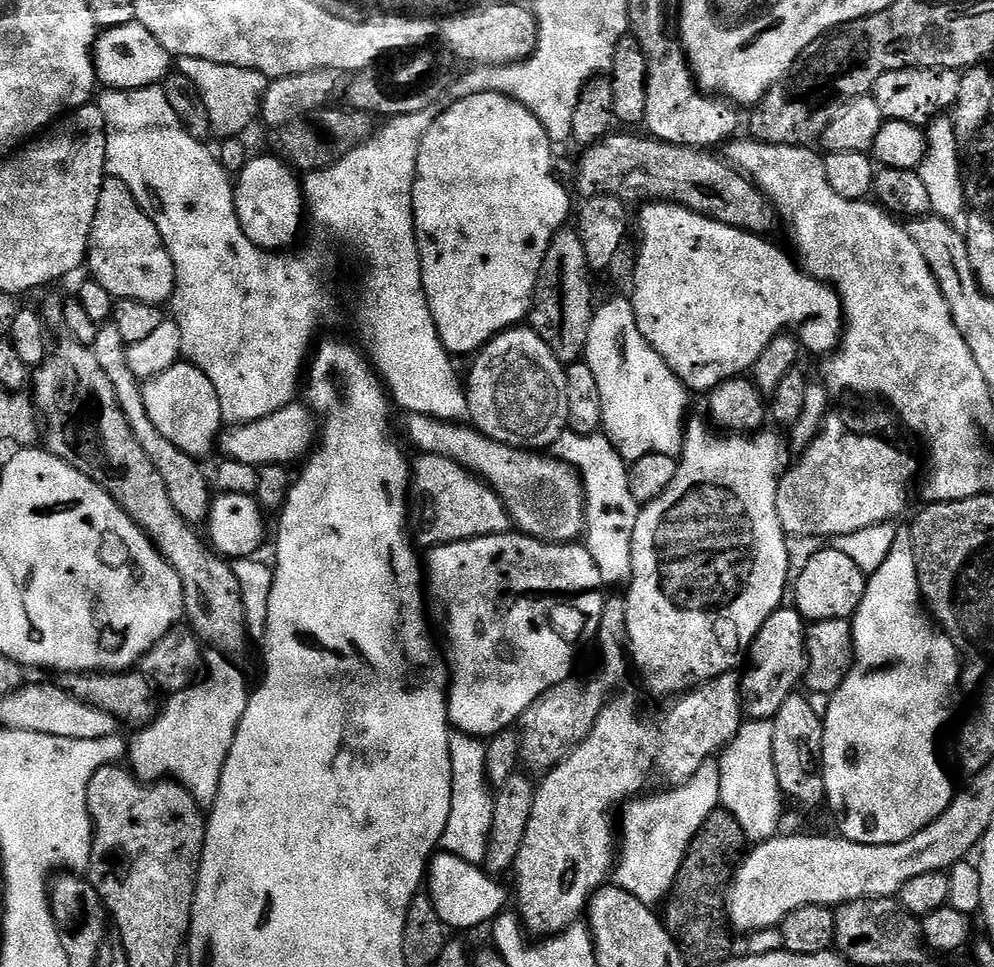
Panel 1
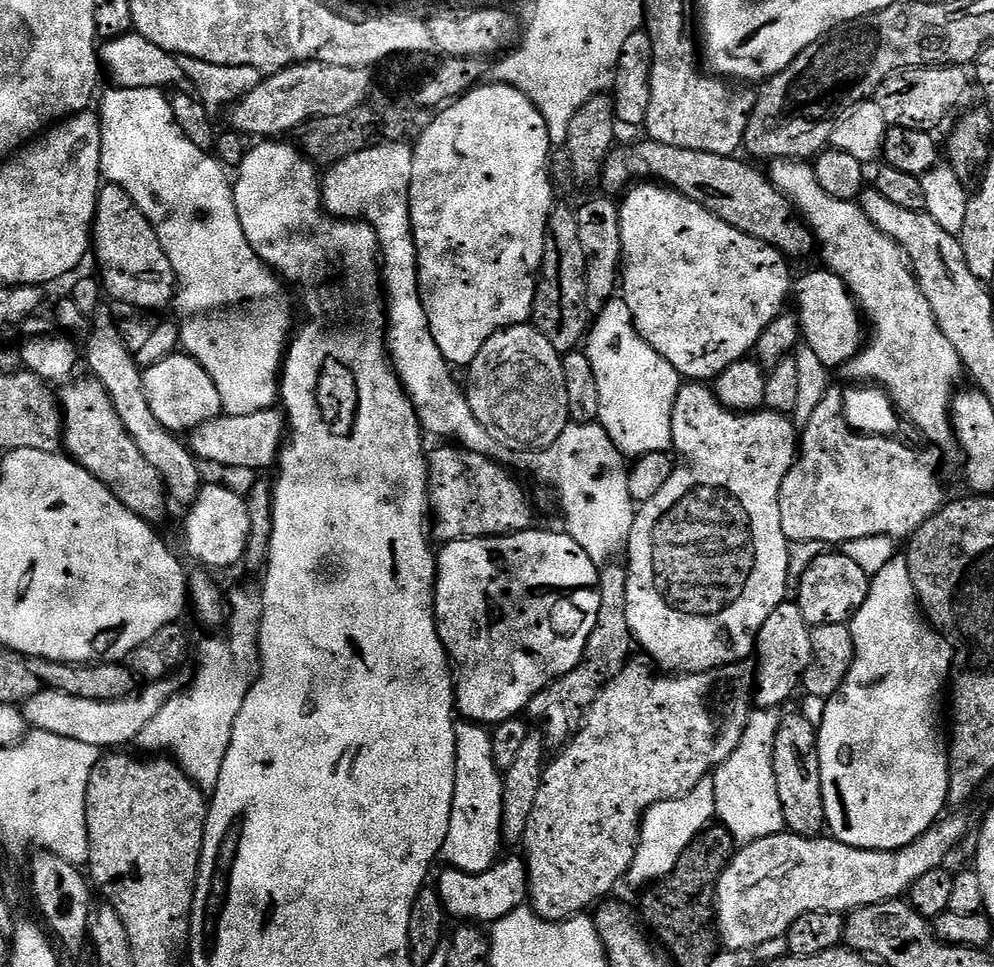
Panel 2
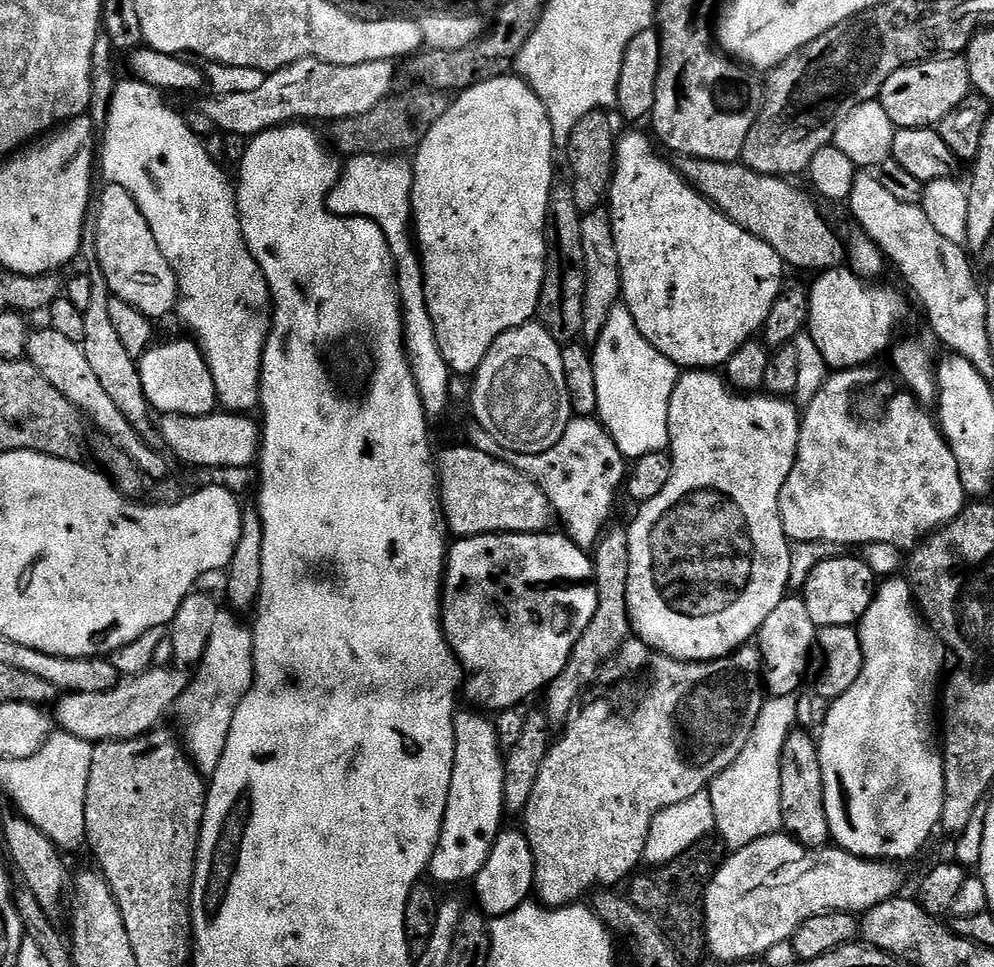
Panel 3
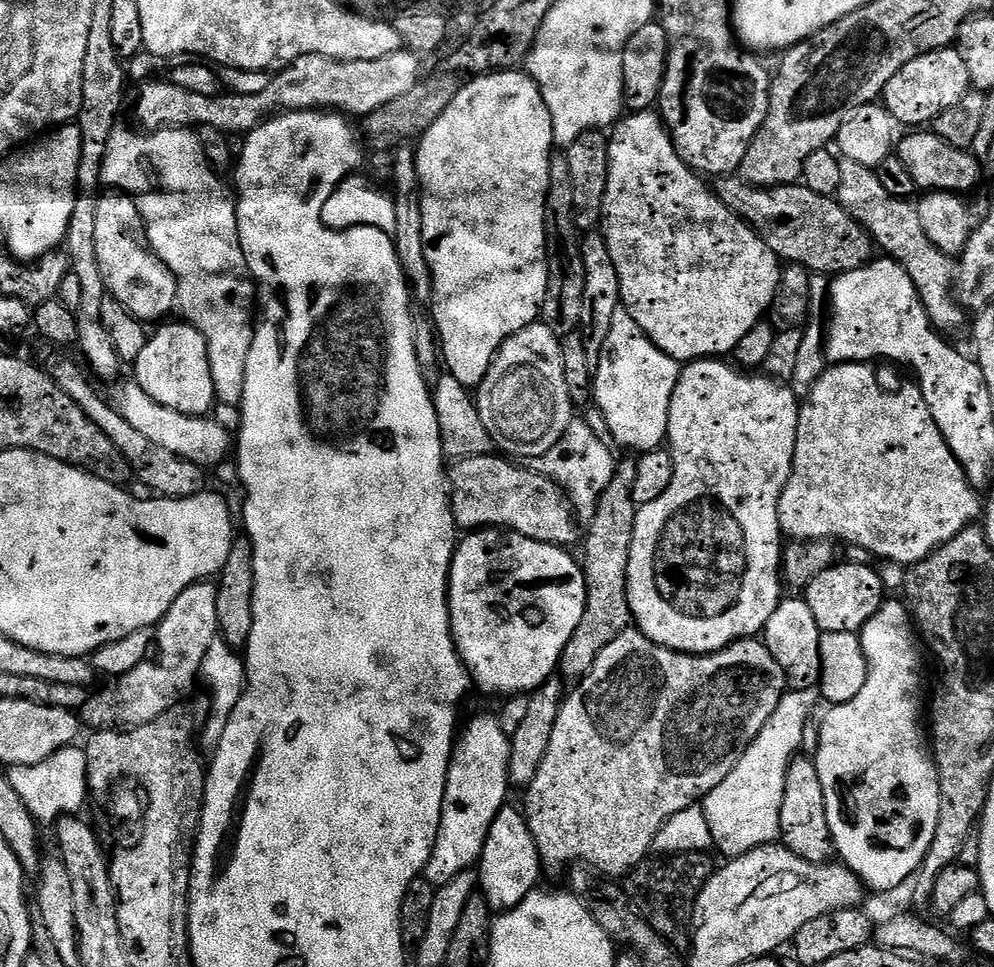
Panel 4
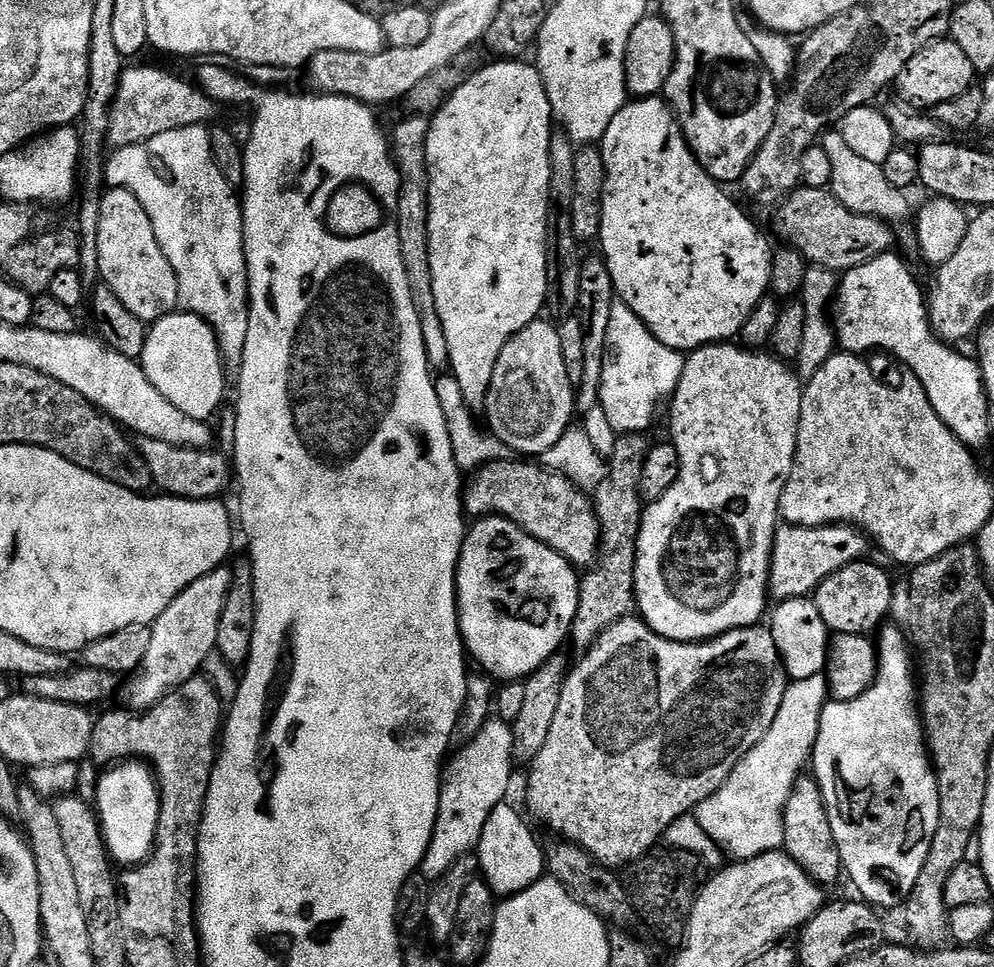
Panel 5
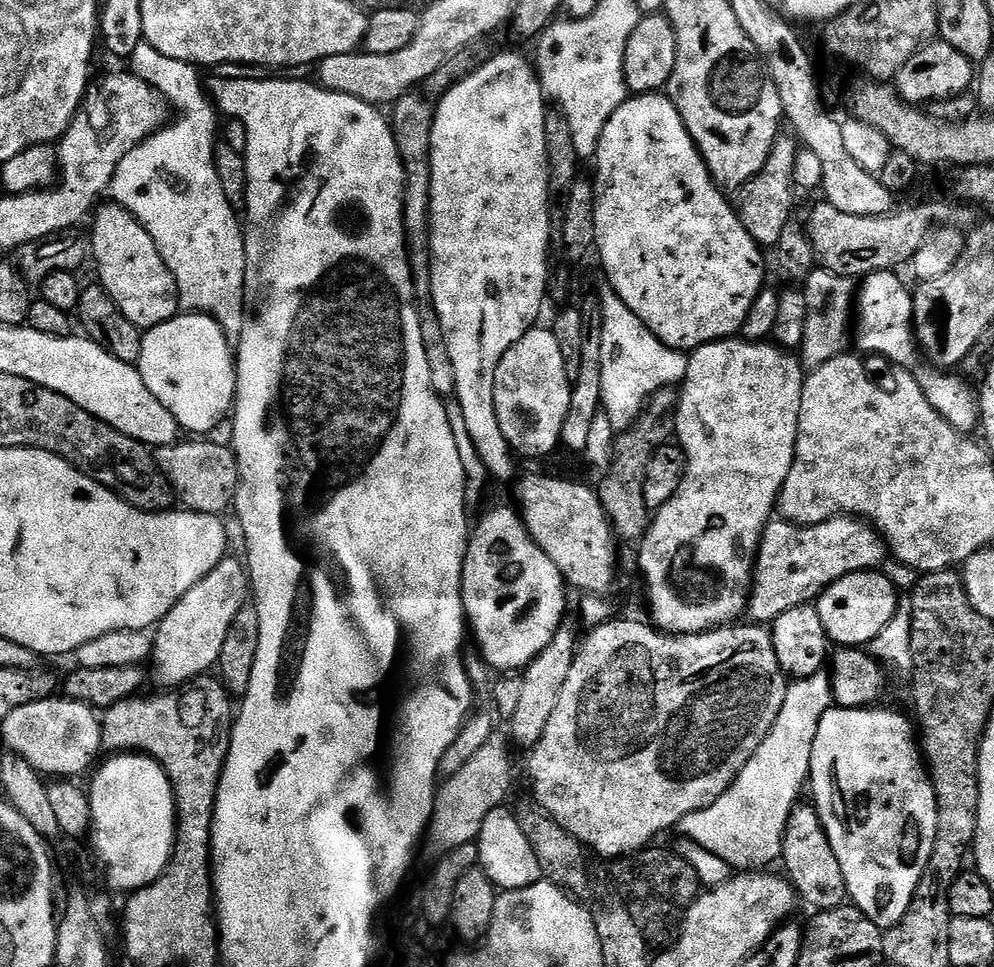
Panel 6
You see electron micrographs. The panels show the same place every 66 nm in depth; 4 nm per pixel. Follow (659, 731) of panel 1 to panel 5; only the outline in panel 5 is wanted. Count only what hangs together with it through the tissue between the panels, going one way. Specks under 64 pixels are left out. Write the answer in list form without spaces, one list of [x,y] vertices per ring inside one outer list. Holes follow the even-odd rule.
[[[629,618],[610,626],[610,630],[598,638],[596,645],[581,660],[584,661],[573,672],[571,669],[567,673],[562,686],[562,698],[558,702],[558,714],[554,714],[546,746],[538,750],[538,758],[534,758],[530,765],[532,773],[528,776],[528,808],[550,831],[557,832],[557,837],[584,848],[596,859],[597,864],[620,870],[635,860],[644,859],[661,843],[667,828],[676,819],[689,815],[703,800],[710,798],[710,794],[724,785],[734,766],[738,766],[738,762],[742,762],[742,758],[746,758],[746,754],[754,750],[758,742],[762,742],[766,730],[774,726],[774,718],[778,718],[778,710],[790,681],[780,661],[778,648],[774,646],[771,631],[764,626],[739,628],[716,636],[713,640],[683,644],[657,636],[656,631],[648,627],[643,619]]]

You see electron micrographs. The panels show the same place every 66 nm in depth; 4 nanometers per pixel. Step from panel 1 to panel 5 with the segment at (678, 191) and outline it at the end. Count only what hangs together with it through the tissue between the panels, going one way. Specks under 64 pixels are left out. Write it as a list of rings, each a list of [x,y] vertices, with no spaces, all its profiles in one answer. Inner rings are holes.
[[[799,187],[775,209],[772,228],[787,247],[797,251],[809,265],[835,274],[849,272],[879,256],[891,253],[893,229],[881,220],[859,216],[836,201],[828,188]]]

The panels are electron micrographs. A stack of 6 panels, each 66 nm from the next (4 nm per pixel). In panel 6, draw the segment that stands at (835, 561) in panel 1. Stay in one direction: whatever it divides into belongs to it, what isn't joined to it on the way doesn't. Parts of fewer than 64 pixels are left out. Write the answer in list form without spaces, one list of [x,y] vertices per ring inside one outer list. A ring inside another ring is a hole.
[[[873,570],[846,574],[816,597],[814,607],[833,645],[845,648],[871,645],[872,640],[878,638],[878,634],[882,634],[882,630],[886,630],[888,623],[895,618],[901,607],[900,600],[896,597],[896,588],[891,578],[882,573]]]

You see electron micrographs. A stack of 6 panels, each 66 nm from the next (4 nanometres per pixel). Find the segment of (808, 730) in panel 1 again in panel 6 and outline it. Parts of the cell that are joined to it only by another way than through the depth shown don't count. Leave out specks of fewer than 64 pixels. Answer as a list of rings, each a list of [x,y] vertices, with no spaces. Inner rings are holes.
[[[797,803],[786,822],[782,857],[785,870],[783,871],[803,903],[805,900],[812,910],[825,912],[831,908],[841,907],[848,900],[848,887],[846,878],[842,878],[842,866],[838,866],[834,846],[830,846],[830,838],[822,826],[820,815],[811,803],[804,803]]]

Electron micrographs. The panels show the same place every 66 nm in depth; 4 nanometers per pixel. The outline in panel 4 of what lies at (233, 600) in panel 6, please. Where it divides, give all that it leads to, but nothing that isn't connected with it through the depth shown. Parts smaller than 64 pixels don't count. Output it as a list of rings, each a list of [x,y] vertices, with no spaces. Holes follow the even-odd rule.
[[[201,582],[192,584],[186,590],[182,590],[182,594],[178,594],[174,606],[170,606],[170,610],[166,613],[164,619],[160,621],[154,632],[154,640],[158,645],[158,652],[160,648],[160,661],[157,664],[152,664],[153,662],[140,664],[134,670],[126,673],[125,676],[121,676],[115,682],[109,683],[112,684],[109,688],[104,688],[101,692],[93,691],[89,695],[87,702],[84,703],[83,708],[79,709],[79,719],[87,727],[89,724],[89,729],[92,730],[102,728],[127,730],[142,726],[146,722],[154,722],[154,718],[166,714],[166,710],[170,710],[175,704],[181,703],[182,697],[188,694],[183,694],[183,692],[191,690],[196,676],[198,680],[201,675],[204,659],[206,658],[206,650],[210,650],[210,642],[218,639],[219,631],[216,584]]]

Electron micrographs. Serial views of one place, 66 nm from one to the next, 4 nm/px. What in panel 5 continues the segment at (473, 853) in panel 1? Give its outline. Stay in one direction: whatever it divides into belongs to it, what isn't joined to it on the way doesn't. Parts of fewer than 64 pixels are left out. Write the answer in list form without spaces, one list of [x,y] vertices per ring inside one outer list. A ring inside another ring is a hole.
[[[489,718],[477,736],[455,755],[447,761],[442,772],[438,818],[432,841],[418,869],[419,875],[429,882],[439,880],[442,874],[446,874],[446,870],[450,870],[450,866],[454,866],[454,862],[458,862],[458,858],[475,853],[479,849],[482,830],[486,830],[486,818],[499,804],[505,803],[504,791],[508,788],[508,764],[510,765],[509,725],[499,718]]]

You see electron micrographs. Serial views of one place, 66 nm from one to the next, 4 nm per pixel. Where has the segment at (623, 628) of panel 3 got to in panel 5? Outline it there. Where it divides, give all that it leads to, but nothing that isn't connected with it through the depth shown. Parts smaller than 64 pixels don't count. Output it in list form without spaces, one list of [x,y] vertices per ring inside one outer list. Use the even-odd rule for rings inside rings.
[[[644,434],[617,435],[614,454],[606,460],[602,482],[594,493],[596,521],[600,527],[600,551],[594,567],[580,581],[578,614],[572,623],[570,644],[587,654],[610,626],[633,615],[636,603],[636,555],[638,534],[644,508],[640,499],[642,466],[646,466],[648,452],[653,446]]]

